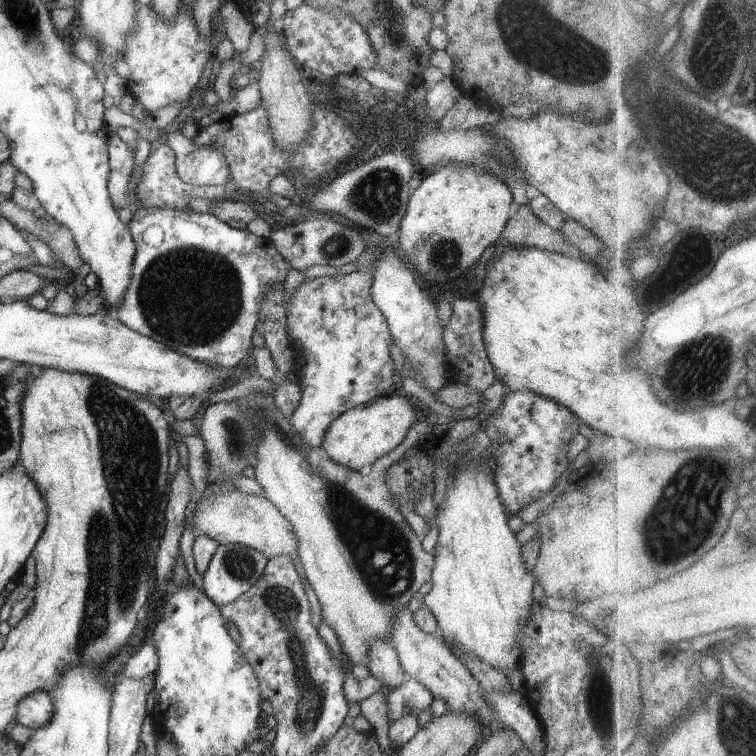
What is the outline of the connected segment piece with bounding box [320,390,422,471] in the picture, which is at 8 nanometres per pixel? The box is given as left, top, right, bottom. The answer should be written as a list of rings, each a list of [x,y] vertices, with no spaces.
[[[393,390],[372,403],[358,406],[337,417],[328,426],[320,447],[326,450],[335,464],[352,471],[360,471],[363,466],[372,465],[400,445],[421,416],[422,410],[413,399]]]

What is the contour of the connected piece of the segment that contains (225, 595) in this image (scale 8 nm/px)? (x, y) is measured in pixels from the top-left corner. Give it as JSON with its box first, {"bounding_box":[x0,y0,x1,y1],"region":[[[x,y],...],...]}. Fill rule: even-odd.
{"bounding_box":[202,543,269,607],"region":[[[231,543],[219,544],[202,576],[204,578],[204,593],[218,607],[231,604],[260,579],[268,562],[269,559],[255,549]]]}

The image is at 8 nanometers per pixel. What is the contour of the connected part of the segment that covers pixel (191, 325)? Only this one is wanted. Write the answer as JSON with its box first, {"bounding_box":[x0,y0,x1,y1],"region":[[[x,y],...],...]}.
{"bounding_box":[115,204,288,371],"region":[[[140,204],[138,212],[129,223],[129,232],[135,241],[136,249],[133,268],[131,269],[131,282],[127,286],[115,310],[115,319],[132,331],[138,332],[155,342],[161,343],[164,347],[178,352],[178,355],[182,354],[204,365],[217,367],[222,371],[230,371],[236,367],[240,361],[245,360],[250,352],[248,350],[253,347],[252,337],[256,324],[258,323],[258,312],[261,301],[265,294],[276,285],[284,283],[286,274],[288,273],[286,270],[288,262],[278,253],[278,250],[271,244],[271,241],[269,239],[256,237],[248,230],[231,228],[226,224],[226,221],[220,220],[220,218],[217,218],[212,213],[201,214],[190,210],[190,208],[188,211],[183,212],[172,211],[171,209],[149,210]]]}

